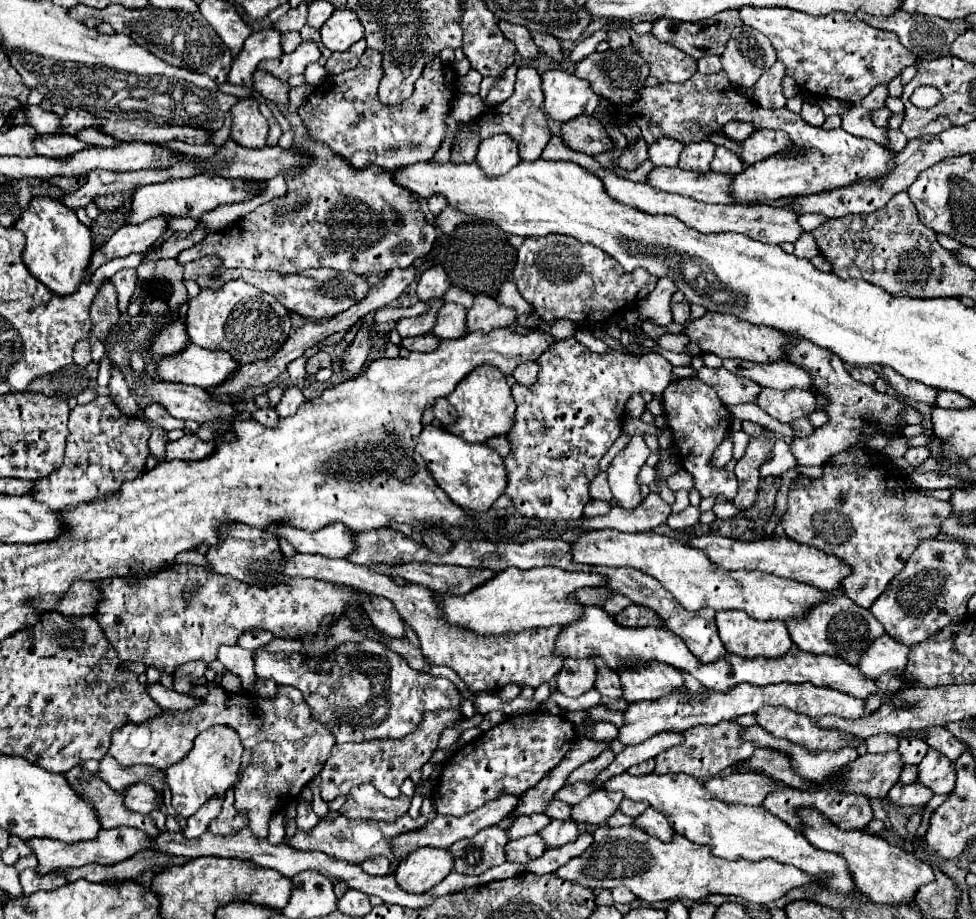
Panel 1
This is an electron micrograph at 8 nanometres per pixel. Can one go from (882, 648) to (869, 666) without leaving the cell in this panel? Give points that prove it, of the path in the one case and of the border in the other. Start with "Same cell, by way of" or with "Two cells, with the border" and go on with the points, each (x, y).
Same cell, by way of (874, 655)

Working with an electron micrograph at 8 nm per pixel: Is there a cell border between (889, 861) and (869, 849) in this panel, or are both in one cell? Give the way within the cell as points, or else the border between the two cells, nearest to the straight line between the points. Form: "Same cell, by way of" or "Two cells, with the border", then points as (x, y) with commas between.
Same cell, by way of (878, 857)

